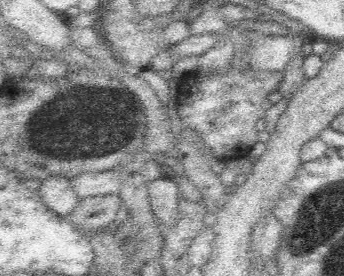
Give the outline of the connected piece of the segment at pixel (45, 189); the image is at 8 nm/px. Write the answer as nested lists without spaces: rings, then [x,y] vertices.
[[[49,175],[41,180],[37,192],[43,204],[58,215],[68,215],[79,200],[72,191],[70,180],[60,175]]]

